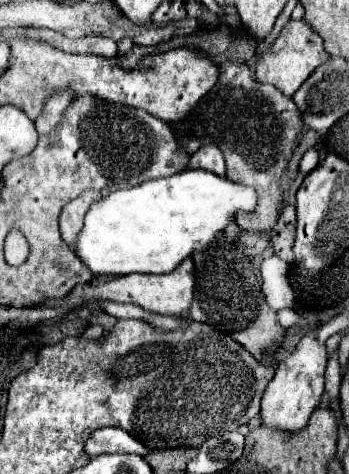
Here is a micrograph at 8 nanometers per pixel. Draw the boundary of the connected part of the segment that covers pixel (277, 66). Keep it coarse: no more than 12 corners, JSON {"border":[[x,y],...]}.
{"border":[[290,20],[256,64],[256,80],[292,96],[330,56]]}

